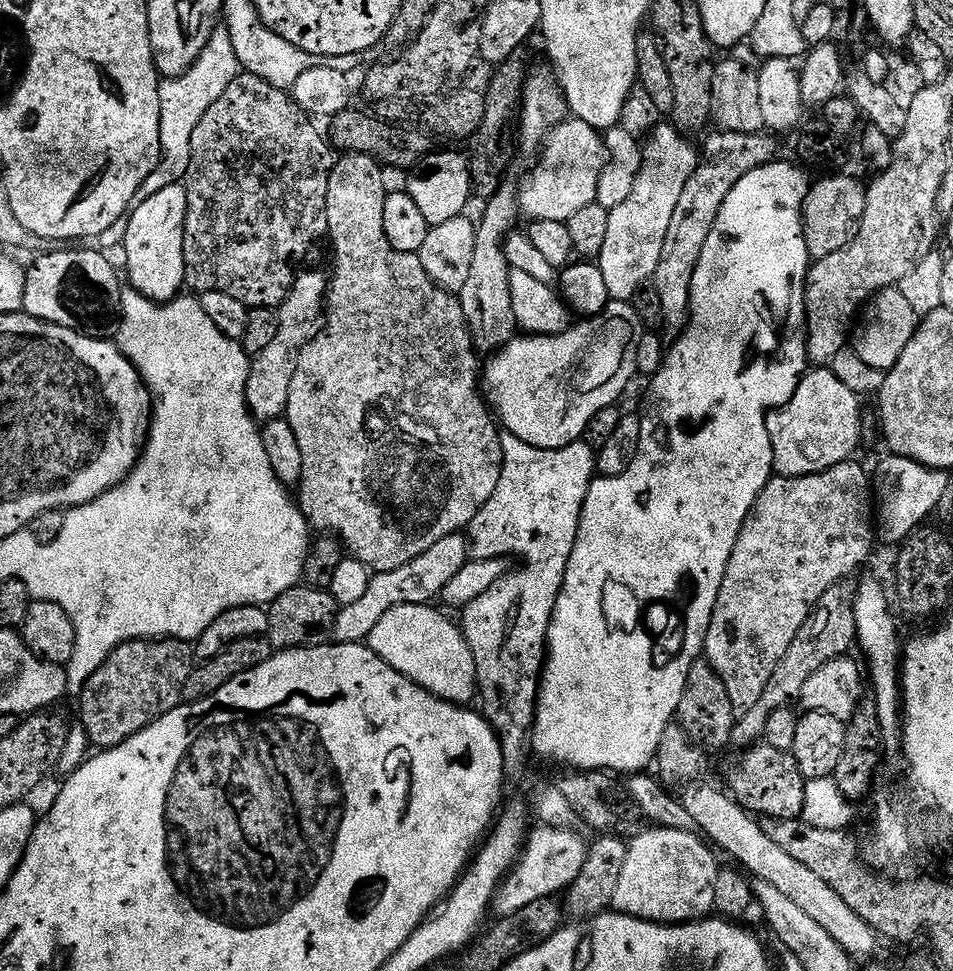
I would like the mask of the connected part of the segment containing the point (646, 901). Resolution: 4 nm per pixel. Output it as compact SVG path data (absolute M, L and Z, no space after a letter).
M657 826L649 829L649 832L641 830L627 841L626 866L618 874L612 908L624 916L649 920L652 924L681 925L705 919L715 906L718 865L712 857L713 849L696 832Z

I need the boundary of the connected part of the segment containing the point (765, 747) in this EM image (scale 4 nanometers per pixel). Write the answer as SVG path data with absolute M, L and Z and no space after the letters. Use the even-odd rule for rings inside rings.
M757 742L741 751L736 765L728 772L727 791L733 800L760 818L798 820L803 814L806 795L805 778L791 752L774 750L774 746Z

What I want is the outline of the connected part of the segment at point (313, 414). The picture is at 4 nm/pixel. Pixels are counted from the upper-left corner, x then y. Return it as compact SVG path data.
M344 154L339 159L336 165L331 165L328 173L328 201L324 211L326 236L332 239L332 252L336 255L336 265L330 271L328 282L326 311L322 316L324 329L317 340L316 337L309 339L300 351L298 370L294 370L294 382L290 382L286 419L294 430L294 438L298 438L298 450L302 452L298 507L308 520L309 529L316 531L317 528L317 533L331 534L355 559L361 560L373 573L378 573L406 566L406 562L418 558L418 554L426 554L426 550L430 550L430 546L442 537L469 527L470 521L480 511L482 498L490 497L494 490L498 490L498 482L502 478L502 432L482 395L482 364L476 361L478 352L474 347L474 337L468 321L464 319L459 299L433 283L417 253L396 252L382 230L382 210L390 191L389 185L384 185L385 169L370 156Z

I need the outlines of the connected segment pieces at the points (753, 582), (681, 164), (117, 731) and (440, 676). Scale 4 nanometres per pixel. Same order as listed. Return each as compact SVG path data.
M855 459L844 460L838 466L828 468L815 476L781 476L773 475L768 485L760 492L760 496L754 502L750 514L744 520L742 530L738 534L738 542L734 542L734 550L730 554L730 562L726 566L726 574L722 578L722 590L718 590L718 602L714 602L714 610L710 618L710 630L706 634L704 643L704 656L708 664L722 680L722 686L726 688L726 694L730 696L730 706L733 713L743 714L751 710L758 698L762 698L762 690L766 690L766 682L770 682L770 674L774 674L774 666L790 650L790 642L794 642L794 634L808 621L808 615L837 582L843 581L859 564L868 560L872 552L872 540L874 544L874 484L870 479L870 472L862 465L856 464Z
M671 123L657 124L643 141L636 185L630 190L630 198L609 211L610 227L606 229L606 242L602 245L598 263L613 301L630 301L631 296L644 283L647 285L656 273L658 258L662 258L662 242L666 242L666 230L670 230L670 218L698 163L697 149L692 149L688 139Z
M131 640L115 648L106 658L106 662L102 662L102 666L84 683L84 689L78 694L78 724L88 736L89 745L96 750L118 746L170 710L180 707L184 700L186 678L190 678L193 667L193 645L183 640Z
M407 604L386 610L366 641L378 658L382 658L407 680L412 680L439 700L468 706L478 692L476 659L461 629L451 624L439 607L427 604Z

